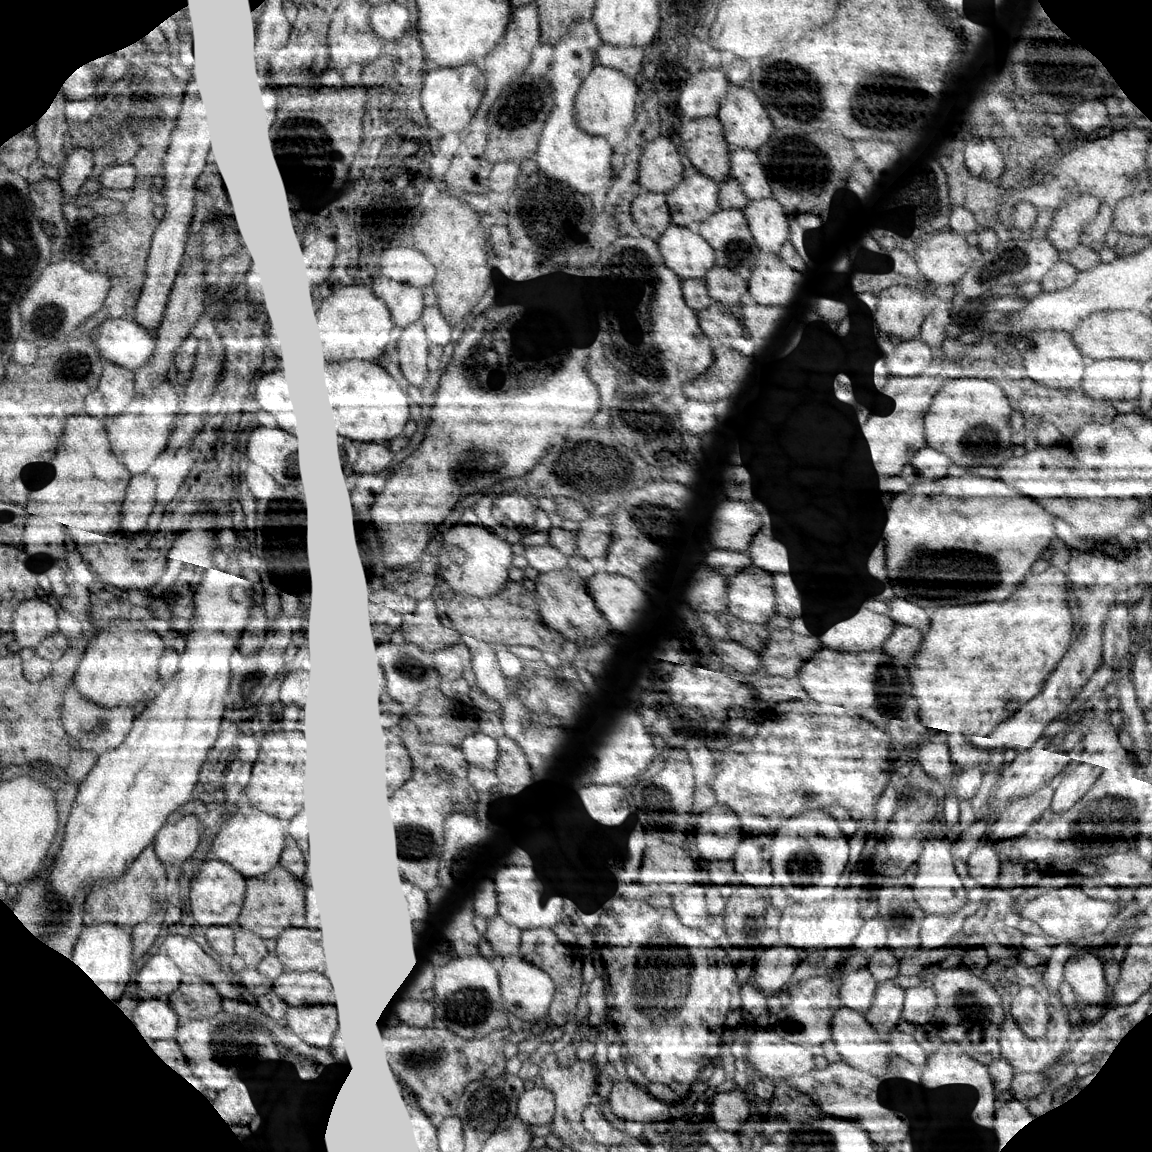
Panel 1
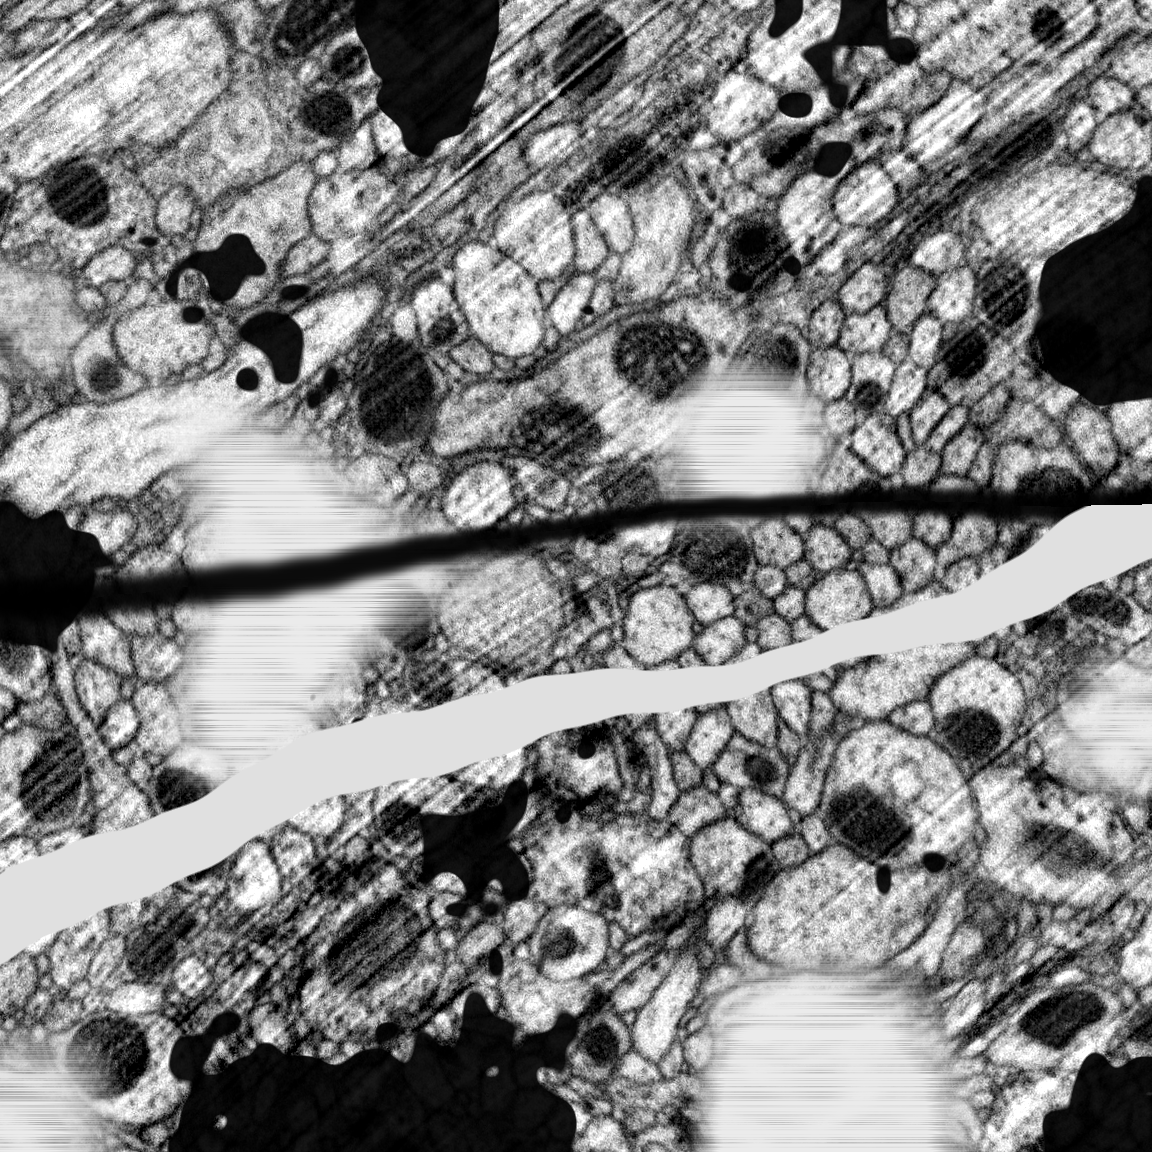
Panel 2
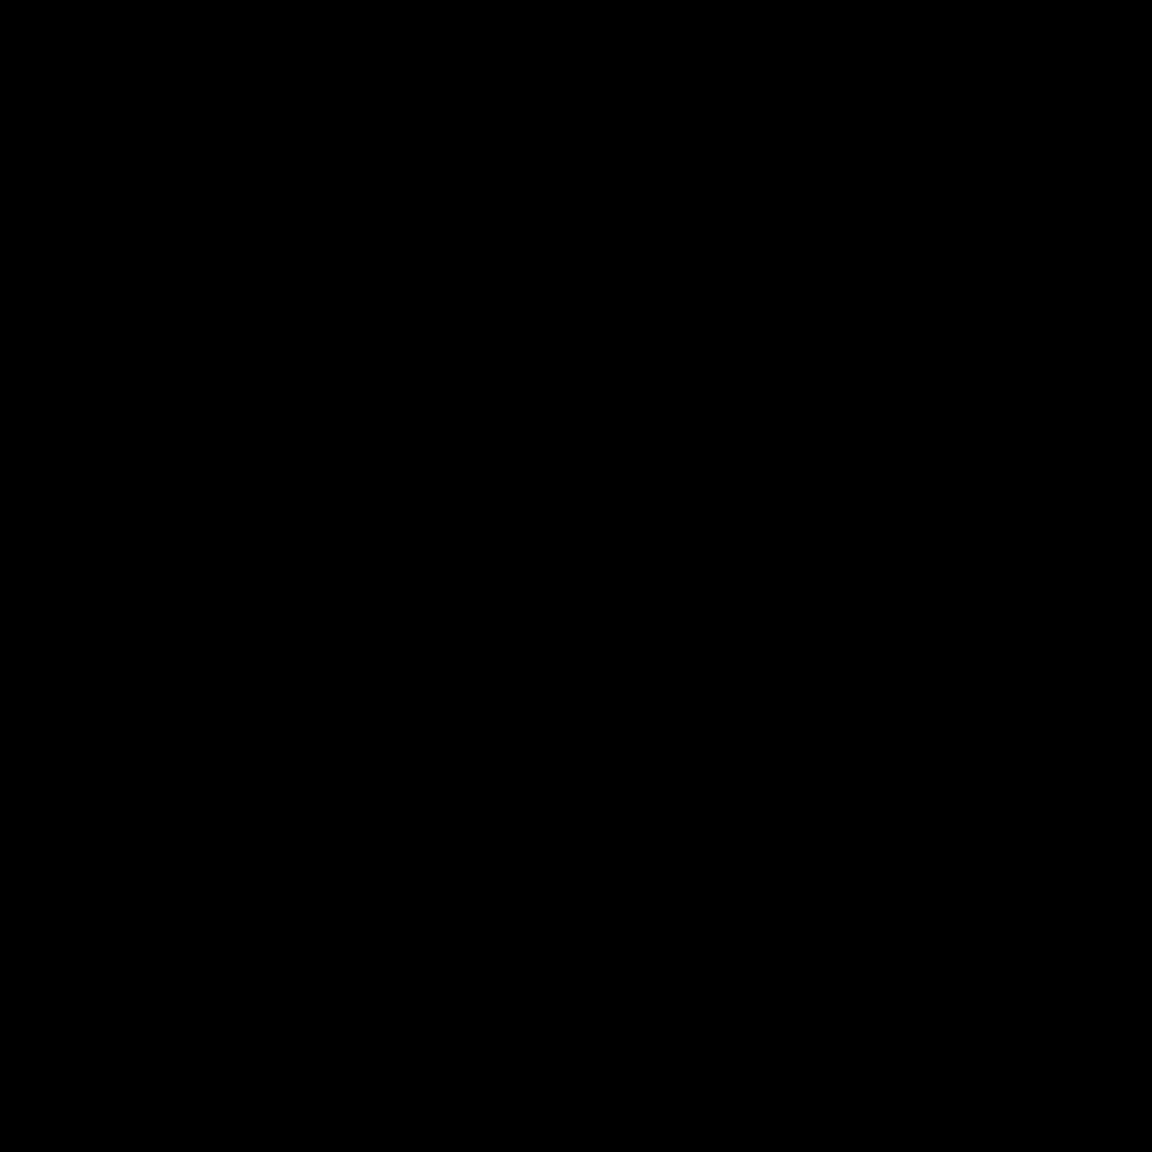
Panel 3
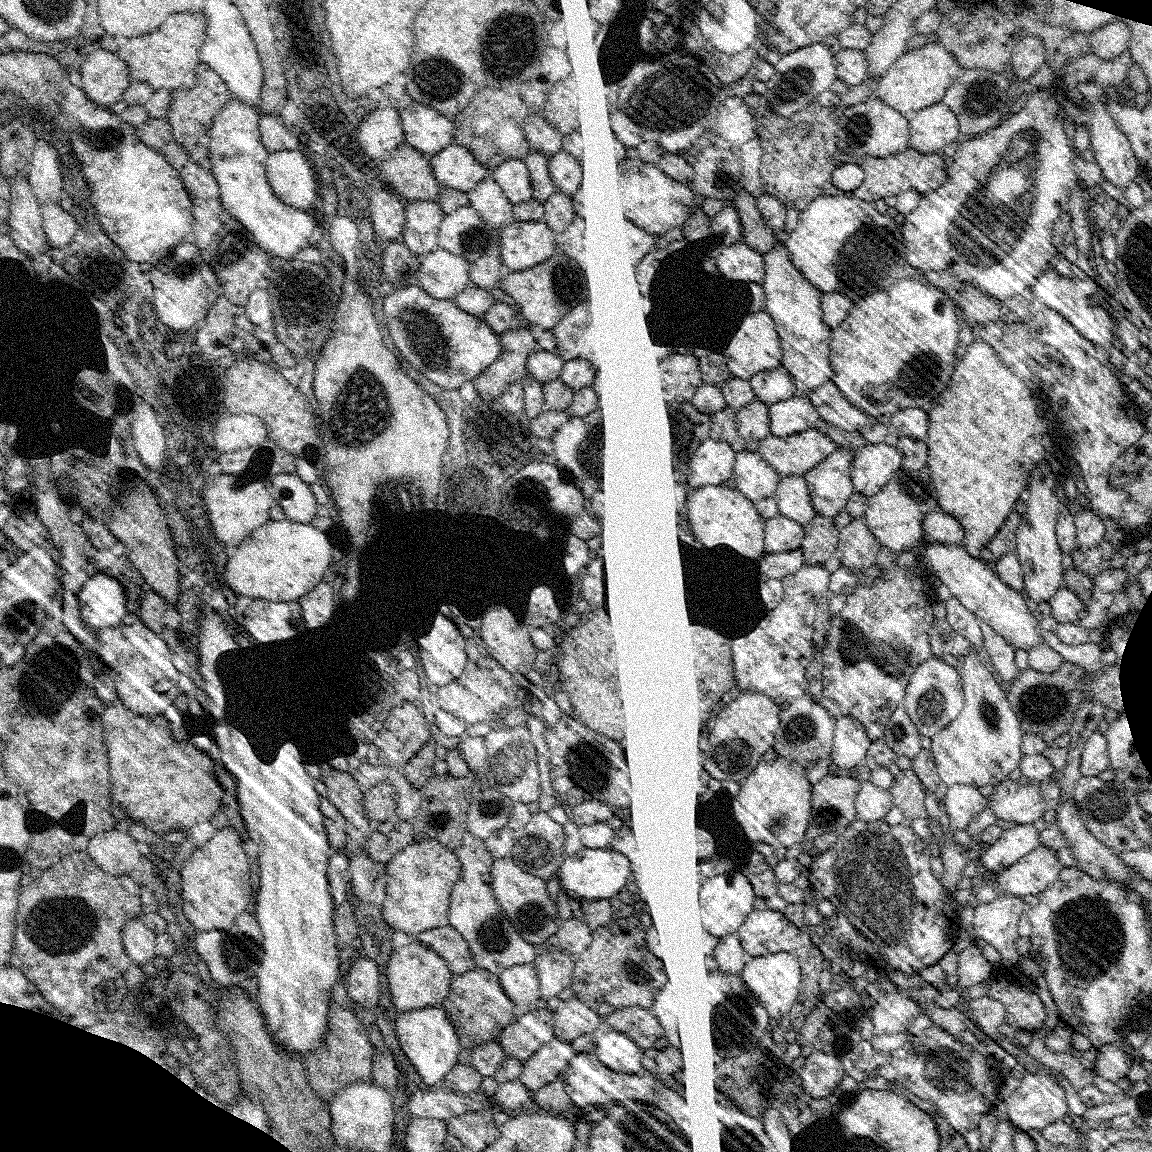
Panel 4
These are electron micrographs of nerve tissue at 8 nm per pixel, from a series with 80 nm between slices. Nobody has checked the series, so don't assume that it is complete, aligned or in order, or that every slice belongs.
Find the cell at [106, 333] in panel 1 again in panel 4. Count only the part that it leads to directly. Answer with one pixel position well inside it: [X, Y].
[101, 601]

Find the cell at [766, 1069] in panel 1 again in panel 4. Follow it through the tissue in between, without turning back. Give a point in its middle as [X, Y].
[1037, 870]

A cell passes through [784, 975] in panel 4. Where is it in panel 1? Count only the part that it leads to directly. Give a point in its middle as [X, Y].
[526, 988]

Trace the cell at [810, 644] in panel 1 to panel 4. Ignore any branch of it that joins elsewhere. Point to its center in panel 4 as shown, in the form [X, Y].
[857, 547]

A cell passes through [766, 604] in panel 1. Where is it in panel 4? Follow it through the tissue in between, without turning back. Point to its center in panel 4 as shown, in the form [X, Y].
[793, 494]

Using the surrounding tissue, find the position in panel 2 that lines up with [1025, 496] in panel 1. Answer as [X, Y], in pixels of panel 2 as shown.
[977, 800]

